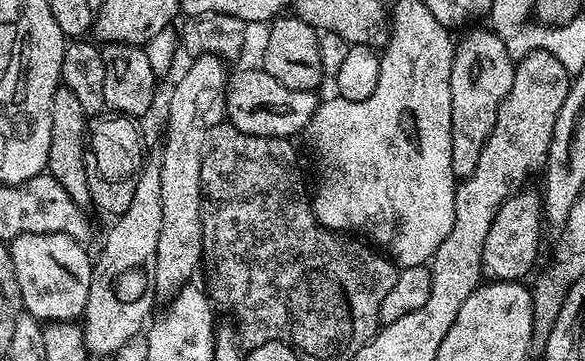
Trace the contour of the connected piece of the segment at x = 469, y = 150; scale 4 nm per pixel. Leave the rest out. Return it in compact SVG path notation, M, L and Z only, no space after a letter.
M492 28L477 29L466 35L462 41L456 42L453 50L453 66L451 67L451 167L454 178L464 179L475 171L479 164L479 155L483 155L483 147L495 127L495 115L499 115L499 107L503 99L511 91L515 59L507 51L503 39L493 32Z

